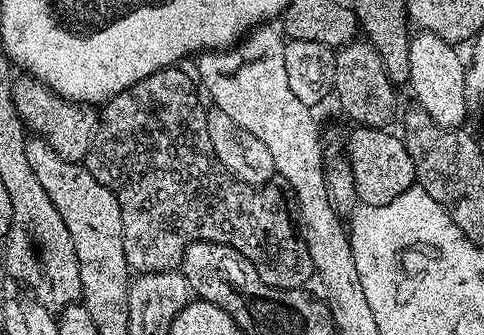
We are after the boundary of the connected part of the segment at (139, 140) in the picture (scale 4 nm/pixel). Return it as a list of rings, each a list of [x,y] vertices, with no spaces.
[[[182,68],[158,70],[152,76],[148,76],[136,84],[132,84],[127,90],[120,91],[115,98],[105,103],[100,110],[98,127],[94,133],[94,139],[84,159],[84,164],[88,168],[88,172],[92,172],[92,176],[96,176],[96,180],[100,180],[100,184],[109,186],[110,191],[114,193],[116,200],[120,204],[122,235],[124,236],[124,256],[126,257],[127,266],[134,272],[173,270],[181,263],[182,254],[186,251],[186,247],[190,243],[215,242],[216,244],[230,246],[236,252],[240,252],[240,256],[247,258],[252,264],[252,268],[256,268],[258,278],[264,280],[264,284],[268,284],[272,288],[280,288],[281,290],[296,290],[305,287],[307,285],[305,282],[309,278],[313,279],[315,272],[314,267],[310,265],[306,242],[302,239],[299,227],[296,225],[296,214],[292,209],[292,195],[289,186],[281,180],[271,180],[265,186],[257,188],[248,186],[244,182],[239,182],[234,175],[228,173],[219,164],[218,159],[213,155],[214,149],[208,136],[208,124],[206,123],[207,107],[205,105],[202,106],[201,100],[198,99],[198,94],[200,95],[199,87],[191,75],[190,79],[184,71],[178,69]]]

